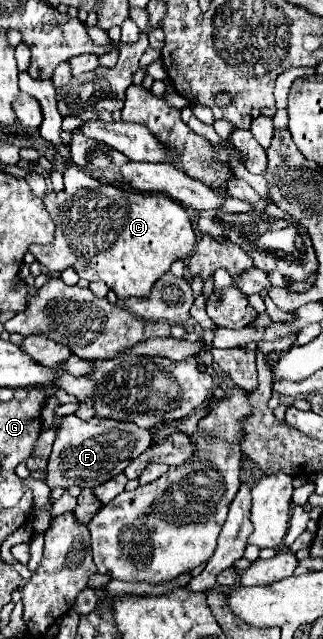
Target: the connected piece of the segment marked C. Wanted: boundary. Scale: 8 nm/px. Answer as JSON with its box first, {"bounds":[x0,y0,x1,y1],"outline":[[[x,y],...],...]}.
{"bounds":[29,166,195,300],"outline":[[[75,166],[65,170],[65,188],[61,192],[47,192],[43,204],[51,214],[51,220],[55,220],[55,238],[47,246],[31,246],[29,252],[49,274],[61,274],[65,268],[75,268],[75,272],[83,280],[105,282],[119,300],[131,296],[149,296],[153,284],[171,268],[171,264],[175,260],[189,258],[195,248],[195,232],[181,204],[177,204],[169,196],[135,194],[113,184],[103,184]]]}

